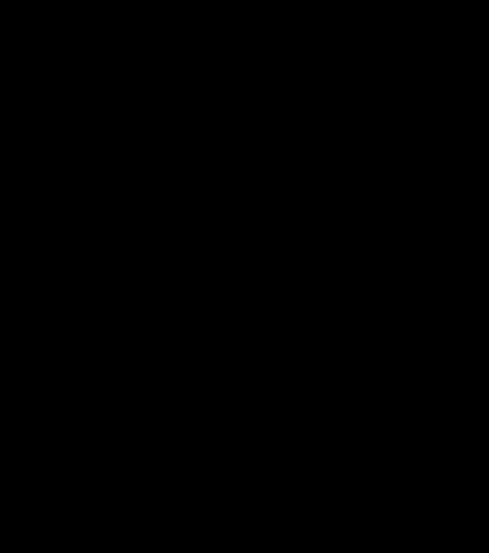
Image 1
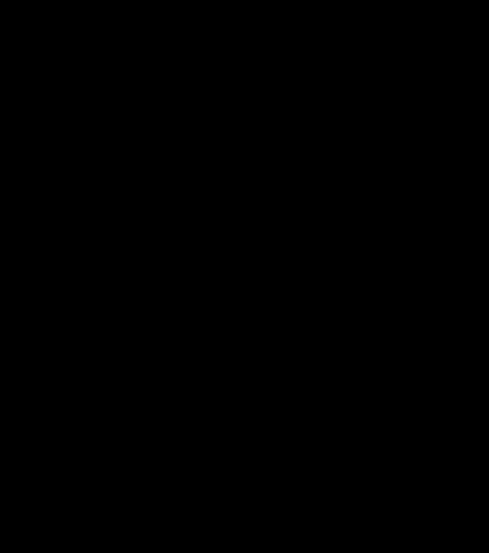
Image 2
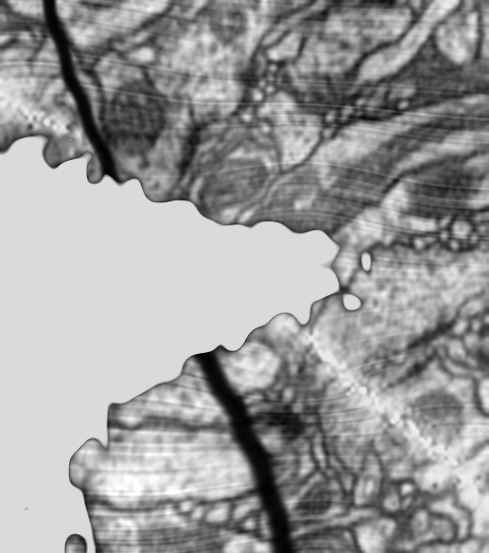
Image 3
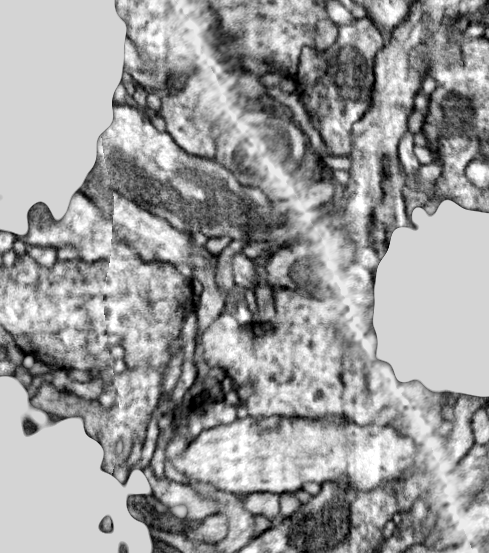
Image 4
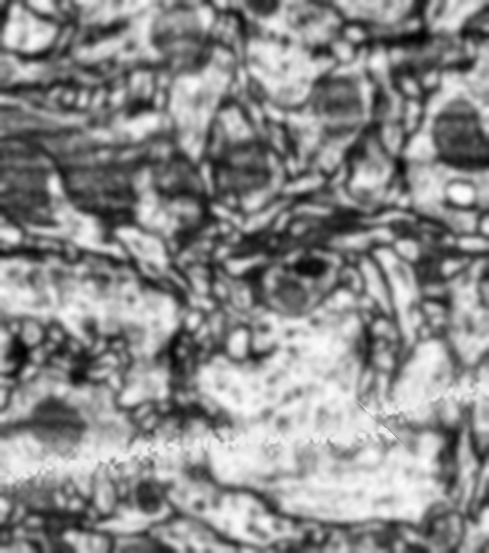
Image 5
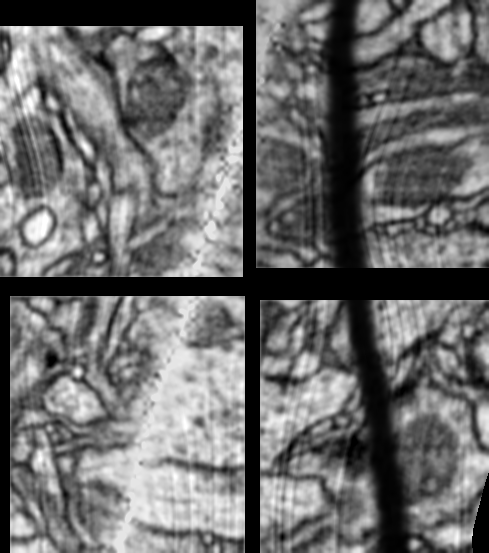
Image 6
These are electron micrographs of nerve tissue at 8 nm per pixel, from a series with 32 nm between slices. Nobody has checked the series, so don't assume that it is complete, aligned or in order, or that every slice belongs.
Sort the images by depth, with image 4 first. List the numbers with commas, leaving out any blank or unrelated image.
4, 3, 6, 5

